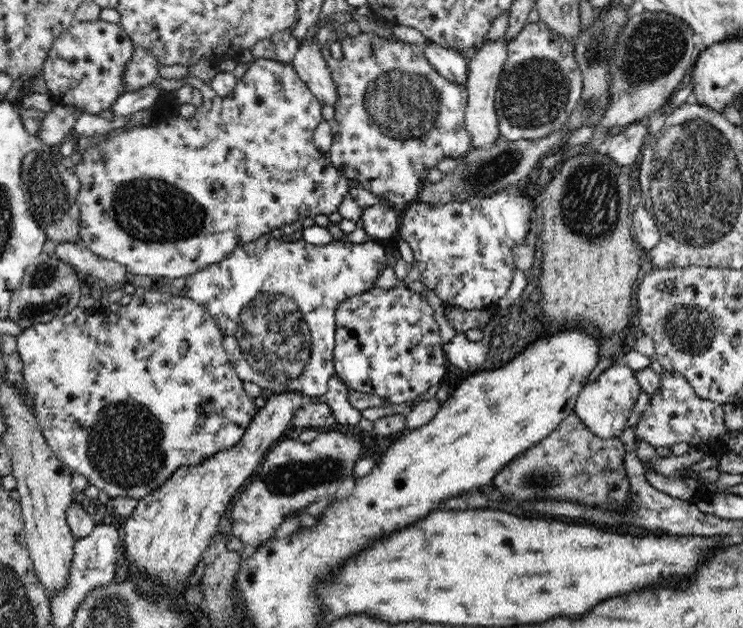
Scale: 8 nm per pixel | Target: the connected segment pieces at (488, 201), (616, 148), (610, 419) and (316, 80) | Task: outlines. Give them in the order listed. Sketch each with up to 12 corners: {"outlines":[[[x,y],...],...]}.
{"outlines":[[[517,186],[401,208],[446,307],[497,305],[536,210]],[[646,119],[622,127],[604,151],[618,166],[640,156]],[[615,362],[582,387],[574,412],[594,434],[619,438],[642,394]],[[316,43],[300,44],[291,63],[323,105],[337,99],[332,73]]]}

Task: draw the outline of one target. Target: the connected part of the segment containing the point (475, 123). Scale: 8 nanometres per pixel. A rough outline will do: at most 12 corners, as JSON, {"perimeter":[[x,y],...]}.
{"perimeter":[[508,40],[467,59],[465,129],[472,148],[501,138],[495,94]]}

